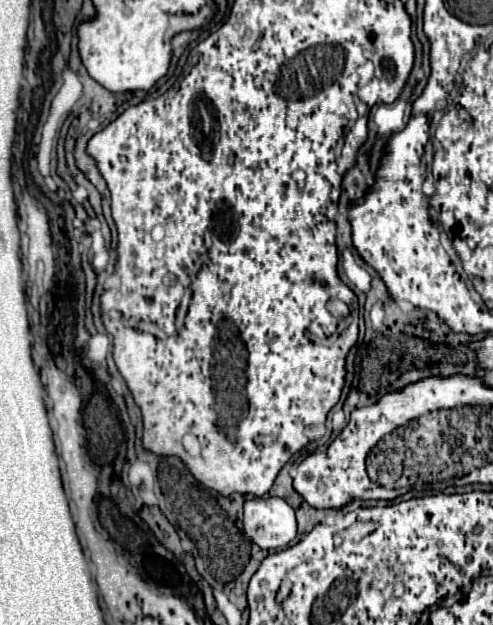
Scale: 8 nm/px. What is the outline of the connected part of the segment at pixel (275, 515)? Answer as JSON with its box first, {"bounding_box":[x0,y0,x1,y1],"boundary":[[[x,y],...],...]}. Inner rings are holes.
{"bounding_box":[243,496,297,550],"boundary":[[[279,496],[247,498],[243,512],[245,536],[263,550],[285,548],[297,536],[295,510]]]}

